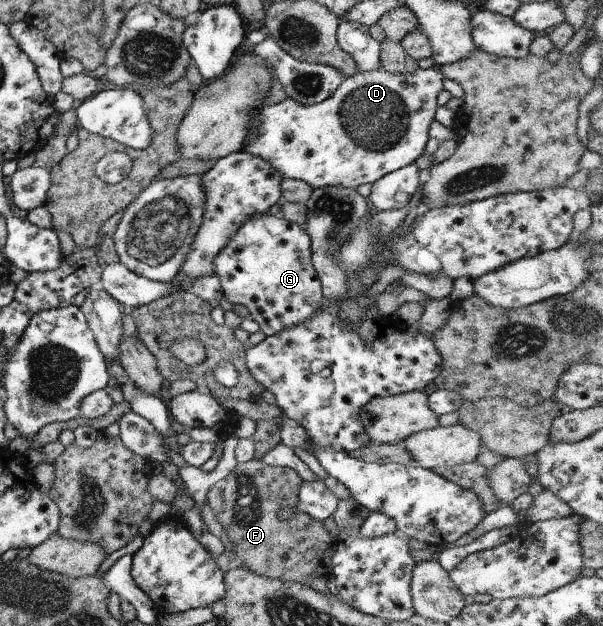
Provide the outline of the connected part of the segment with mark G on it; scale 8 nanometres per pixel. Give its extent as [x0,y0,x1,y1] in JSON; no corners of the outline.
[212,212,322,336]

